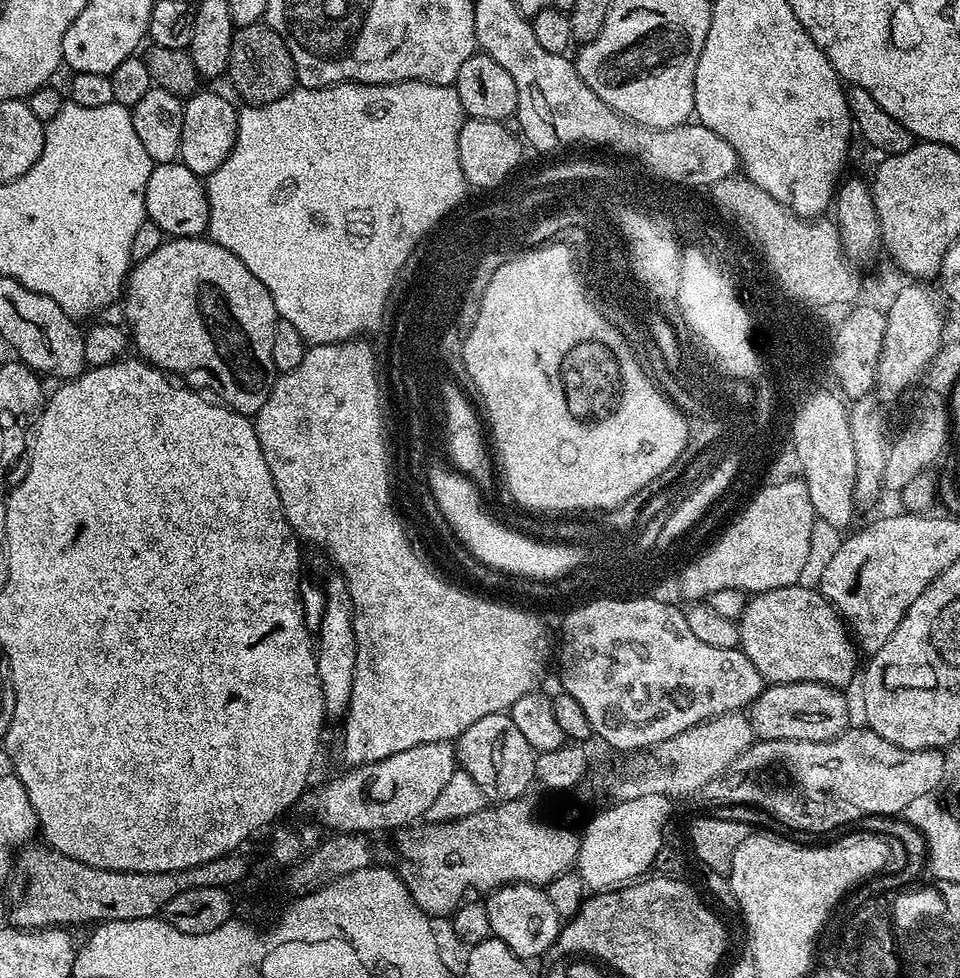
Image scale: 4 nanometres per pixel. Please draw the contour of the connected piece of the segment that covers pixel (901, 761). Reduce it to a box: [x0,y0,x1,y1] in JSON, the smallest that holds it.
[702,726,944,834]

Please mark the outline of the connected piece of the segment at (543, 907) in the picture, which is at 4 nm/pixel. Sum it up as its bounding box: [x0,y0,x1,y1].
[483,884,562,962]

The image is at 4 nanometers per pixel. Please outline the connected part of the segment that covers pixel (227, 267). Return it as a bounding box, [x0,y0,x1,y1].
[122,236,278,418]

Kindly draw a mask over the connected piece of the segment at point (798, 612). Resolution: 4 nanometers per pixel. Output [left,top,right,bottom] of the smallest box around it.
[738,583,858,689]

